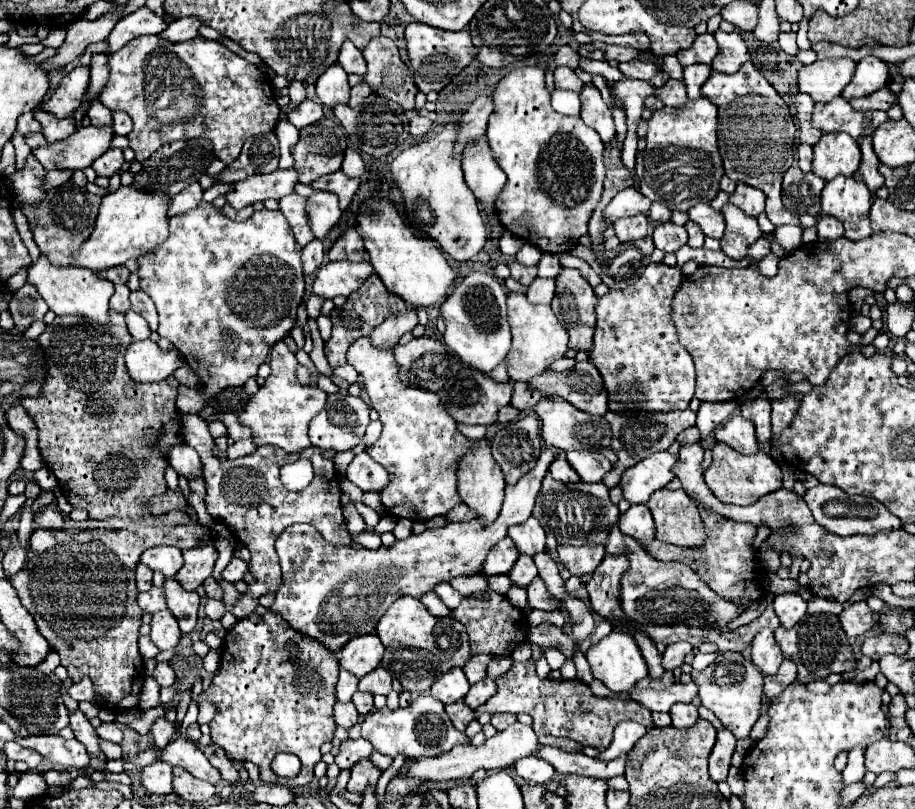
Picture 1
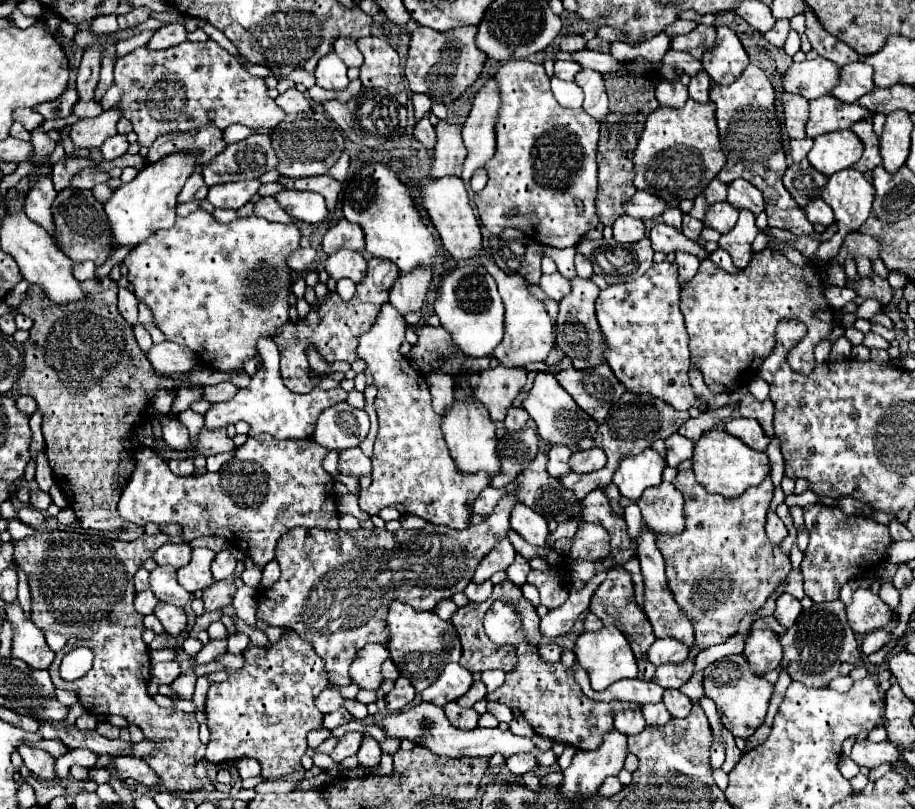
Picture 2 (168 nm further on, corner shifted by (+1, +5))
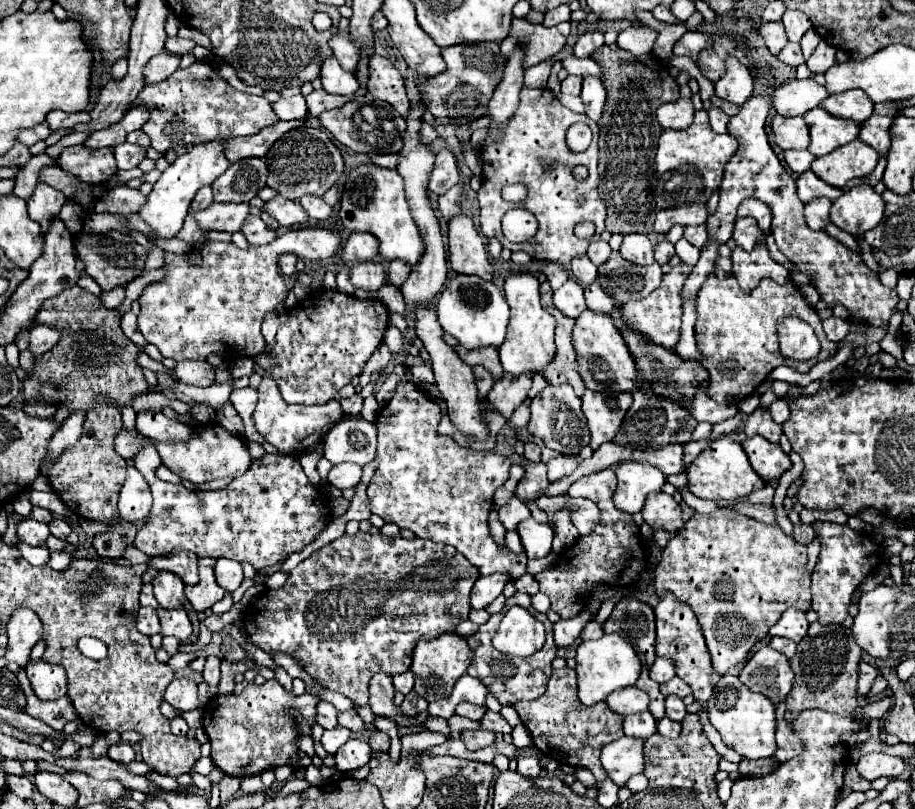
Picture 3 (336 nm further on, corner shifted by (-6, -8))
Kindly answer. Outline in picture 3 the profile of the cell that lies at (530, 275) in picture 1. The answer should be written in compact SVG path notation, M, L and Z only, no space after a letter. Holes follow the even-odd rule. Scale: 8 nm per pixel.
M548 282L540 284L540 298L542 306L556 318L556 356L552 364L548 364L542 374L552 384L570 384L578 396L584 394L584 382L576 368L576 352L572 348L572 326L574 320L566 318L562 312L558 312L552 304L552 288Z

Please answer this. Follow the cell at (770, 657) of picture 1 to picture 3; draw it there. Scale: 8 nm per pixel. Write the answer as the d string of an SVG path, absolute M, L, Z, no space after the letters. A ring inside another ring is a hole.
M764 646L746 662L740 680L752 692L766 694L774 704L778 704L788 696L794 684L794 672L782 652Z

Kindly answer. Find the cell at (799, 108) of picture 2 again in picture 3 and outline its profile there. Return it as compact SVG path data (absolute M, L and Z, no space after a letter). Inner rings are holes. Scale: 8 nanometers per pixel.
M776 114L772 118L772 130L774 130L774 142L782 150L806 150L810 144L810 132L802 116L786 118Z

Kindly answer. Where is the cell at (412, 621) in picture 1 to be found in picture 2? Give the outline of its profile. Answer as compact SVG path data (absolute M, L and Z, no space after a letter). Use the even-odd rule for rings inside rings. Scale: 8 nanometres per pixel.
M393 601L389 607L387 627L391 631L387 647L391 659L395 661L399 673L411 681L417 693L433 685L439 679L439 671L447 663L461 659L461 643L455 627L449 621L439 619L435 613L419 613L409 605Z

